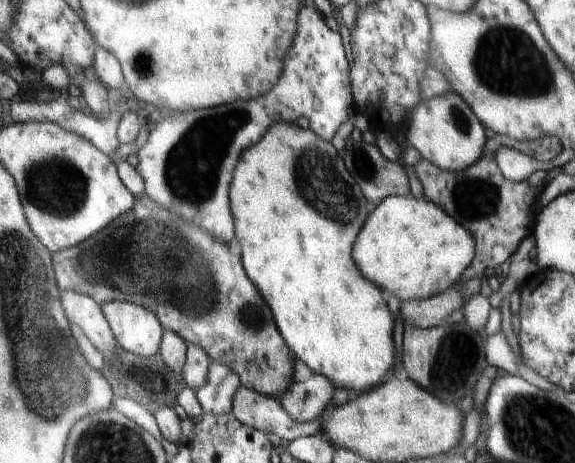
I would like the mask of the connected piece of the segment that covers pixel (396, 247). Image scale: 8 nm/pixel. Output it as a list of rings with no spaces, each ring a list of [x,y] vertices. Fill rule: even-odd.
[[[389,196],[380,202],[368,221],[364,222],[351,251],[352,259],[361,274],[374,285],[382,287],[397,304],[404,300],[432,298],[436,293],[442,293],[446,287],[459,281],[475,255],[476,241],[468,230],[437,204],[430,203],[425,197],[416,199],[413,196]]]

